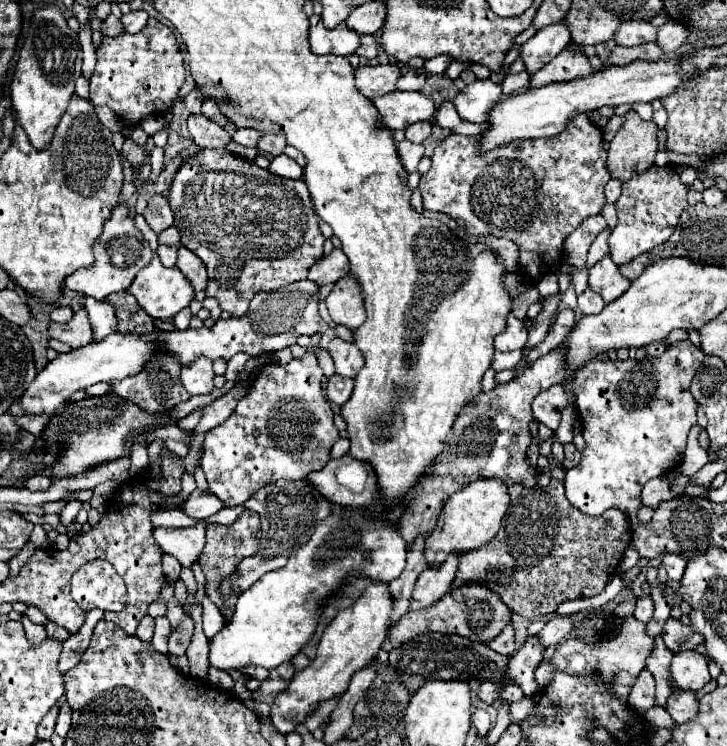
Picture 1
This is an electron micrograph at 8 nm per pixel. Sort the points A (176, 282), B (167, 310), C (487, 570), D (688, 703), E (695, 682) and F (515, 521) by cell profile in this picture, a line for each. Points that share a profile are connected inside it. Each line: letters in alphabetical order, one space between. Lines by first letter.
A B
C F
D
E

